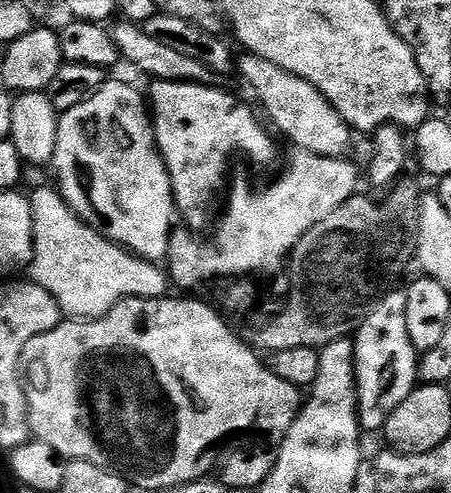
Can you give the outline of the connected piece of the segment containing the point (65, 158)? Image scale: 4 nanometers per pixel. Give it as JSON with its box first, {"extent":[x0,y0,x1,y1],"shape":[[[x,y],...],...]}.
{"extent":[51,81,175,264],"shape":[[[106,81],[105,85],[100,86],[83,104],[71,108],[68,112],[60,115],[57,120],[57,139],[55,140],[55,156],[51,163],[52,169],[57,169],[57,182],[59,193],[68,206],[75,211],[87,223],[92,230],[98,230],[107,240],[111,240],[122,250],[128,250],[131,254],[136,254],[139,258],[144,258],[154,264],[160,263],[169,251],[169,236],[175,229],[175,207],[173,205],[173,189],[169,173],[165,167],[165,161],[161,159],[161,153],[155,140],[153,131],[153,119],[150,107],[146,99],[133,86],[128,86],[125,82]]]}

